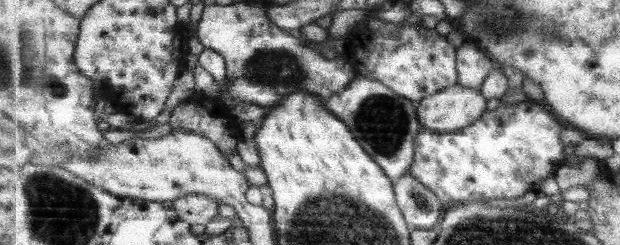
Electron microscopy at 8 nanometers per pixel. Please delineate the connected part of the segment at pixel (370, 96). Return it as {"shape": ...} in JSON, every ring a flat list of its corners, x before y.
{"shape":[[361,75,348,89,336,93,324,104,351,126,360,144,384,167,390,178,399,181,410,173,415,165,416,138,424,131,418,103,402,97,381,81]]}

